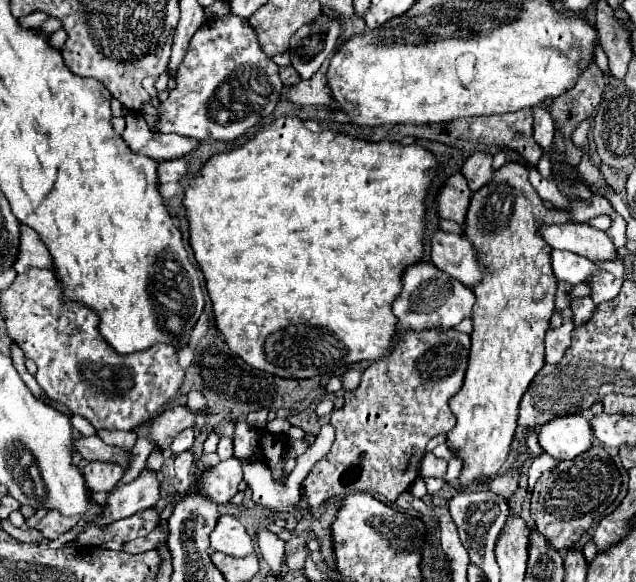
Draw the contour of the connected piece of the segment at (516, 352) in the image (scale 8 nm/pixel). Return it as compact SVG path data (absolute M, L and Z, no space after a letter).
M510 161L502 165L490 183L486 183L482 189L478 189L472 195L472 203L466 215L464 237L474 243L480 251L480 259L484 265L488 265L488 275L472 287L476 295L474 305L474 331L472 331L472 351L468 359L466 379L462 389L450 399L450 409L456 415L456 427L448 433L450 447L456 447L458 457L464 459L464 469L460 475L462 483L468 483L476 477L490 477L500 471L504 465L510 443L516 431L516 417L518 417L518 405L528 389L534 375L544 367L544 335L550 327L550 319L554 315L554 301L556 301L556 289L558 281L554 277L552 265L550 265L550 253L552 247L546 245L544 237L538 235L538 225L562 225L562 223L588 223L592 217L598 217L602 213L610 213L610 203L602 201L602 197L590 197L586 205L578 201L574 195L566 195L572 209L548 209L544 201L538 197L536 189L528 181L528 167L520 161Z

